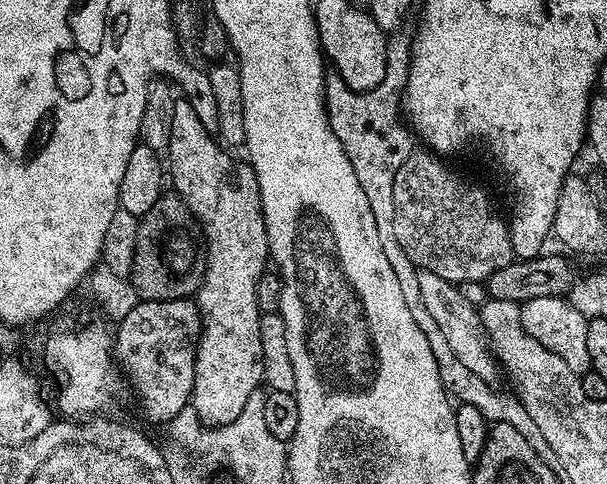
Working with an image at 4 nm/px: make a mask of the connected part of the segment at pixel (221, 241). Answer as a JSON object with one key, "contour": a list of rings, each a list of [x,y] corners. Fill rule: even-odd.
{"contour":[[[178,97],[175,101],[175,117],[171,121],[171,141],[167,152],[167,171],[173,178],[172,190],[180,195],[181,200],[189,206],[191,213],[197,218],[197,223],[201,226],[201,234],[205,237],[205,258],[203,260],[205,275],[203,271],[195,296],[197,308],[201,310],[201,337],[195,344],[197,356],[195,357],[195,385],[193,386],[191,404],[195,409],[195,413],[198,414],[200,422],[206,428],[221,427],[231,421],[235,421],[239,417],[239,413],[243,412],[251,393],[258,391],[259,384],[262,382],[265,370],[263,369],[263,341],[259,337],[259,325],[261,324],[263,308],[257,304],[257,286],[261,283],[261,274],[265,271],[265,262],[268,261],[269,251],[271,251],[271,244],[267,241],[267,229],[263,221],[263,209],[261,208],[261,198],[259,197],[259,181],[255,181],[255,173],[252,167],[249,166],[248,162],[241,160],[240,163],[239,160],[232,159],[213,139],[216,138],[205,128],[203,121],[199,121],[195,109],[189,104],[189,100],[184,97]]]}

